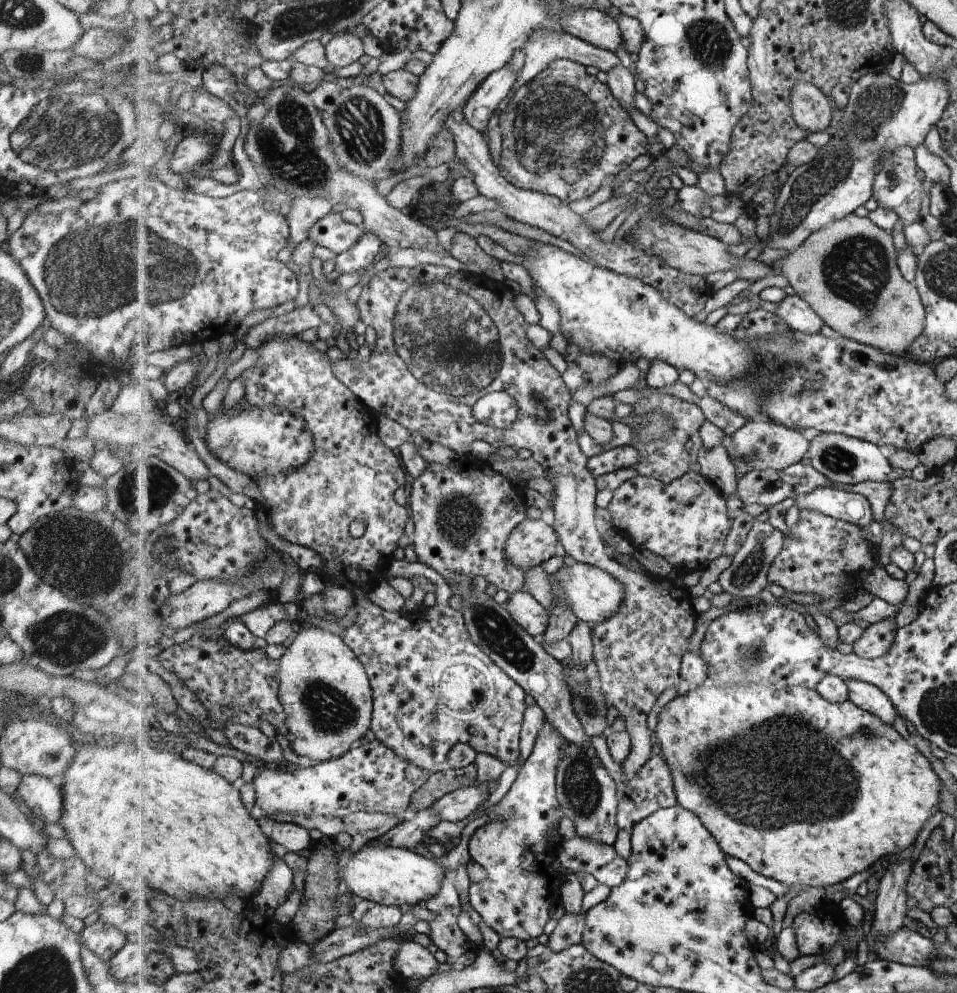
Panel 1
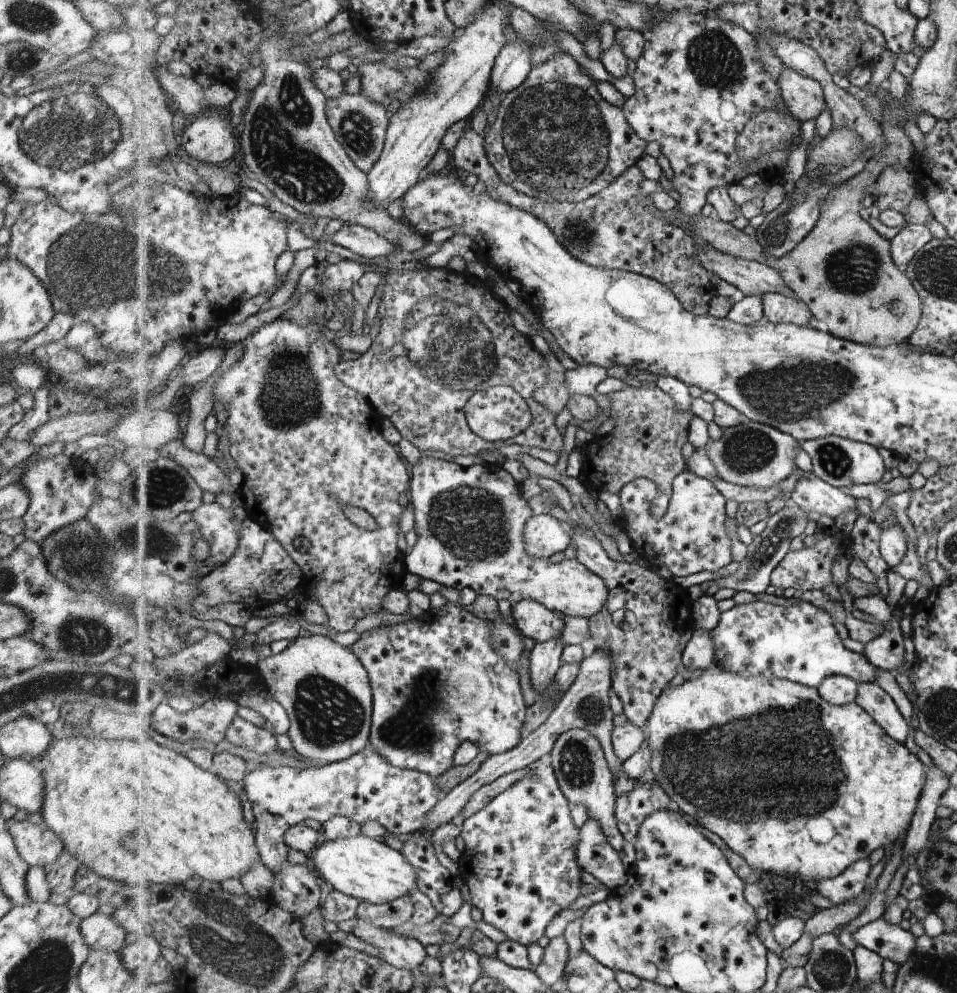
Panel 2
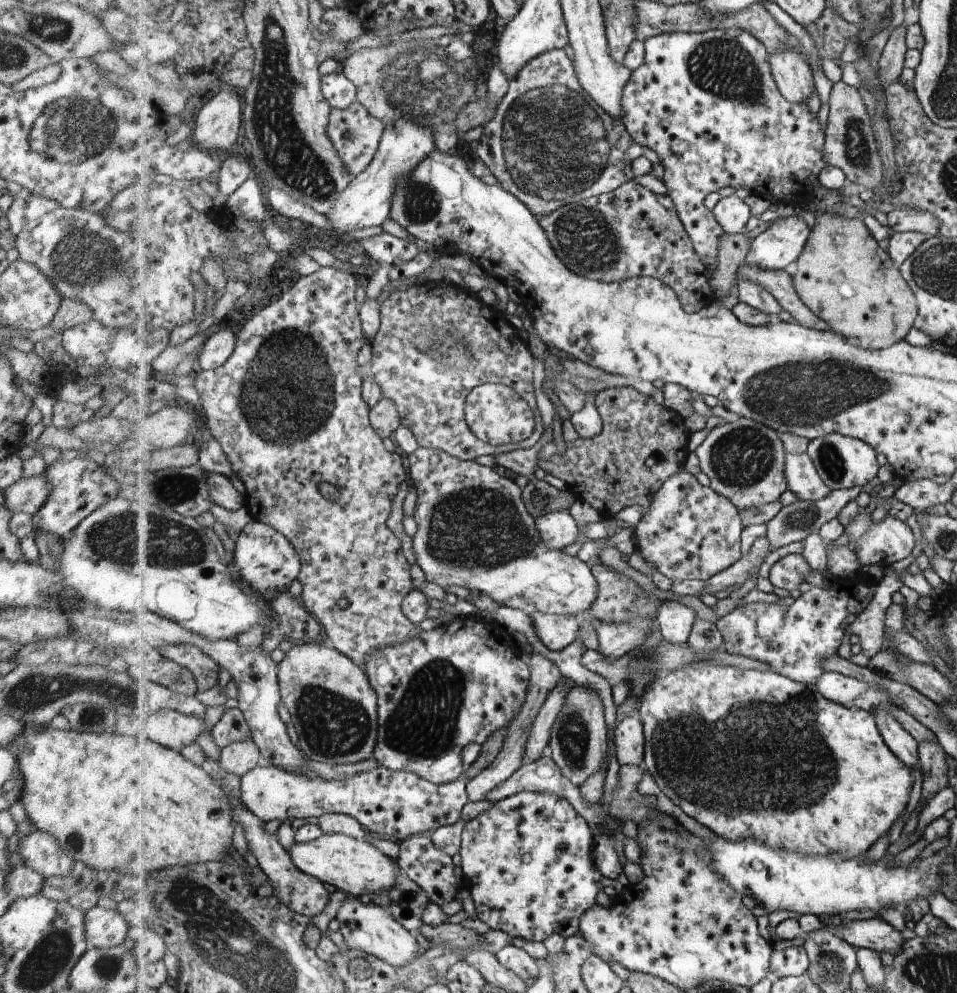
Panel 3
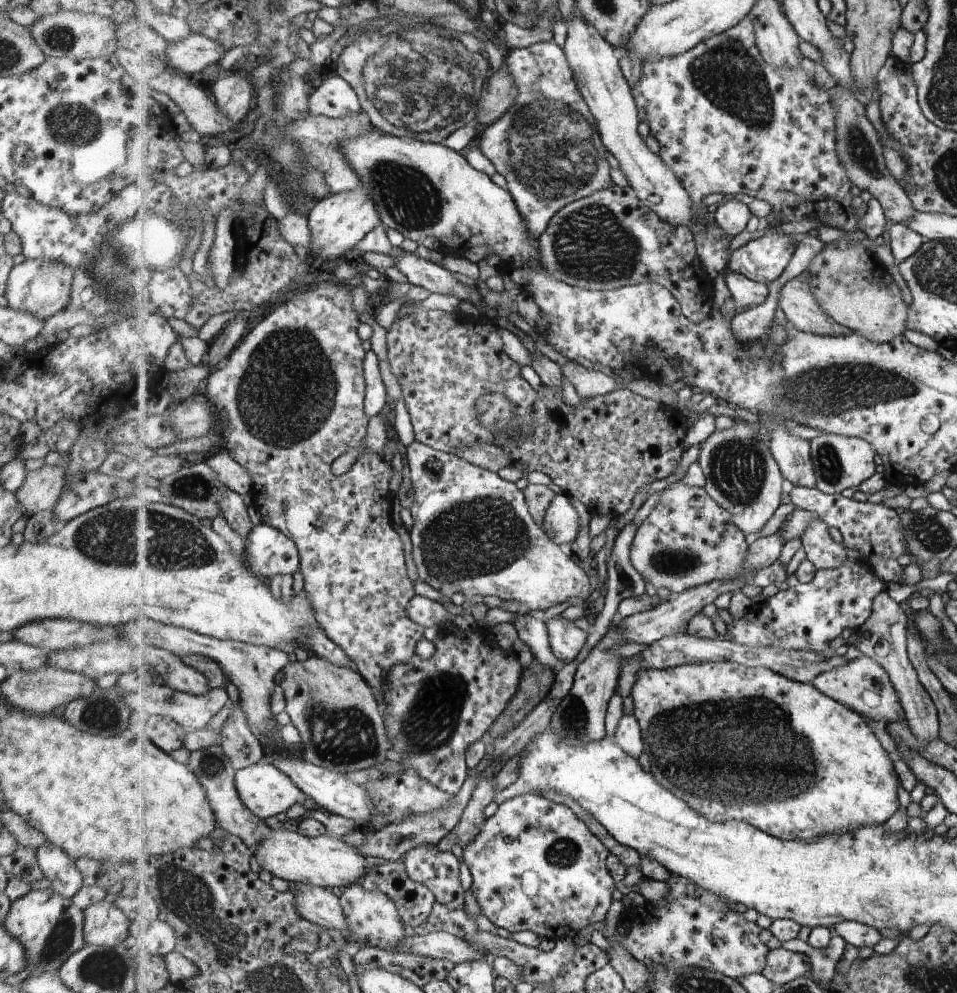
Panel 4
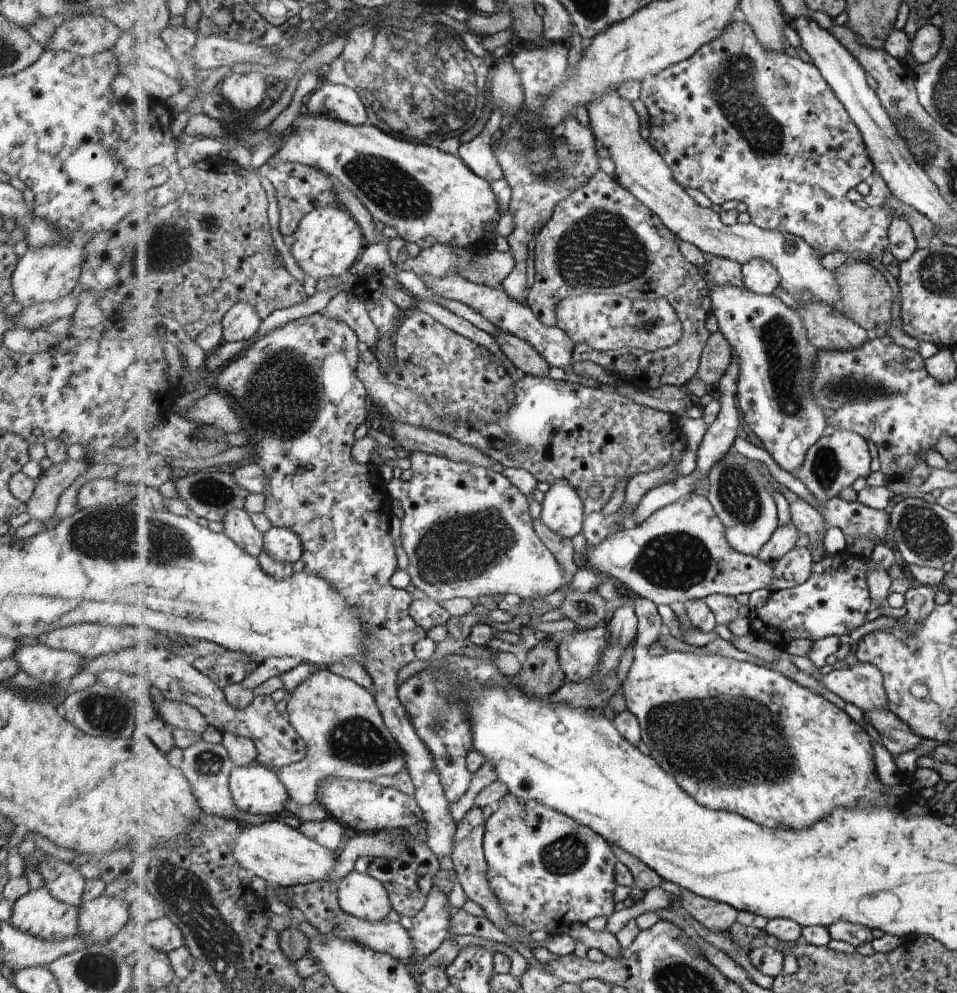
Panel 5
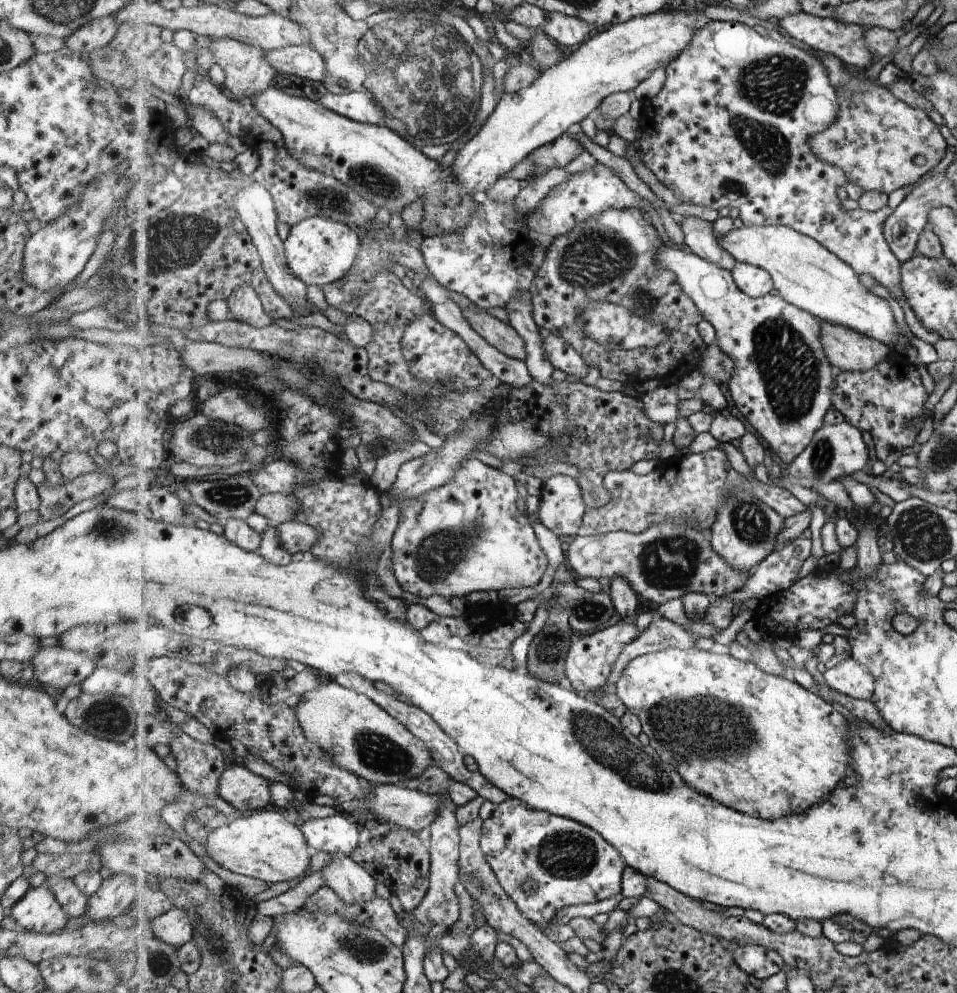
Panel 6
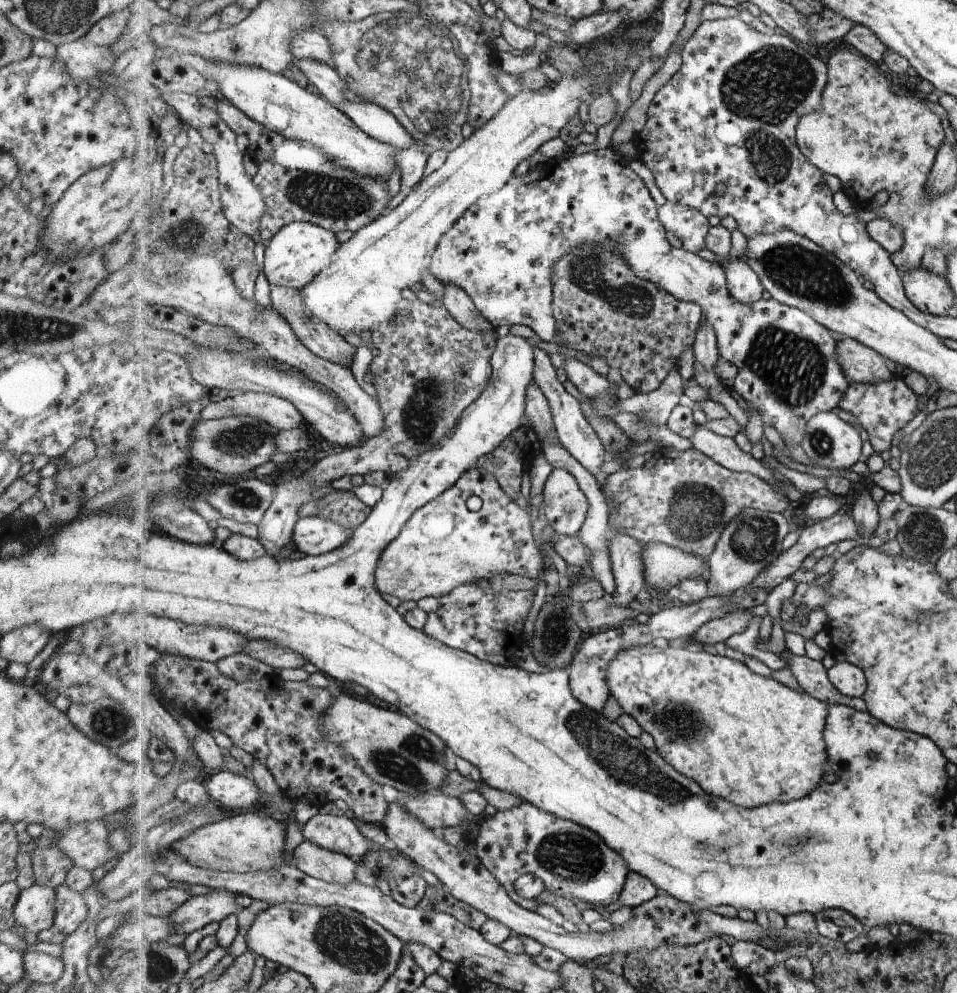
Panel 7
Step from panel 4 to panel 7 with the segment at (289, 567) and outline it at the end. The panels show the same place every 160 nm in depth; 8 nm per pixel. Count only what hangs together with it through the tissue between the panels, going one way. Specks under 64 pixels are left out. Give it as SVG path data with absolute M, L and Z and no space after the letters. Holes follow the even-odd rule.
M319 516L300 517L294 528L292 542L305 555L320 555L346 543L353 530L325 521Z

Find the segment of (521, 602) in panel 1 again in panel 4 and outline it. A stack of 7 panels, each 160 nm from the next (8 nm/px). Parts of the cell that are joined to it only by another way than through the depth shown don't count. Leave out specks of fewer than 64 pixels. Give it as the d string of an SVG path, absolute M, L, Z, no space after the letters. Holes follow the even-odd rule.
M550 614L547 619L550 643L557 658L564 664L575 660L587 642L587 633L581 630L573 621Z

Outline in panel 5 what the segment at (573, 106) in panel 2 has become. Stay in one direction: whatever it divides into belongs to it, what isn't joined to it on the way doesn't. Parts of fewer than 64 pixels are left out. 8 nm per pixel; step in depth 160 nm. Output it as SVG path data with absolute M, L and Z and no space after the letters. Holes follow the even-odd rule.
M569 42L547 43L533 49L522 48L511 61L522 76L525 100L516 125L504 132L493 146L497 160L501 163L504 179L511 185L512 199L509 212L513 216L514 228L507 236L509 250L515 260L512 271L503 280L501 287L511 298L521 301L527 287L527 248L535 232L543 228L553 216L557 205L580 190L597 172L597 137L591 126L583 126L575 115L567 115L555 128L542 129L541 115L548 106L553 92L561 89L569 78Z

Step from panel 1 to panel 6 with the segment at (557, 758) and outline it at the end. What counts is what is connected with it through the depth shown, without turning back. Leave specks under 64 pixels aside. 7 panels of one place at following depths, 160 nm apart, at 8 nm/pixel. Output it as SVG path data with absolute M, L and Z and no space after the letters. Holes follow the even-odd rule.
M513 797L484 820L480 845L507 894L541 928L562 908L598 903L622 892L627 864L600 832L573 819L536 811ZM528 881L537 884L533 894L525 886Z

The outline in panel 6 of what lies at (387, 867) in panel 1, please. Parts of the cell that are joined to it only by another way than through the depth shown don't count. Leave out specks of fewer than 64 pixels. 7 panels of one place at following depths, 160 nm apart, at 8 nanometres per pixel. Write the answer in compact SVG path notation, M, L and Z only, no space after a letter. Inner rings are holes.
M276 807L246 813L207 836L207 856L225 869L265 881L268 885L305 878L314 853L304 832L287 822Z

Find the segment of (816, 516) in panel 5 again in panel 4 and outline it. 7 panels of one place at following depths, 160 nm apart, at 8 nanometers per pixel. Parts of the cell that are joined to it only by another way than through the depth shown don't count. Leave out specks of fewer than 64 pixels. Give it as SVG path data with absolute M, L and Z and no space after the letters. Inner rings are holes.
M815 521L801 538L807 558L818 570L839 568L847 559L847 547L837 542L830 527L823 521Z

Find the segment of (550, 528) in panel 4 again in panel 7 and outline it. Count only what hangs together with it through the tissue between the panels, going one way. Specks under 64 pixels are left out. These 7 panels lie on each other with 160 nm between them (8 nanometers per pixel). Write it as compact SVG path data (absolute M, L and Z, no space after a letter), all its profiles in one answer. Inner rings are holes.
M555 469L544 486L543 507L546 520L555 532L574 535L582 529L590 502L571 472Z

